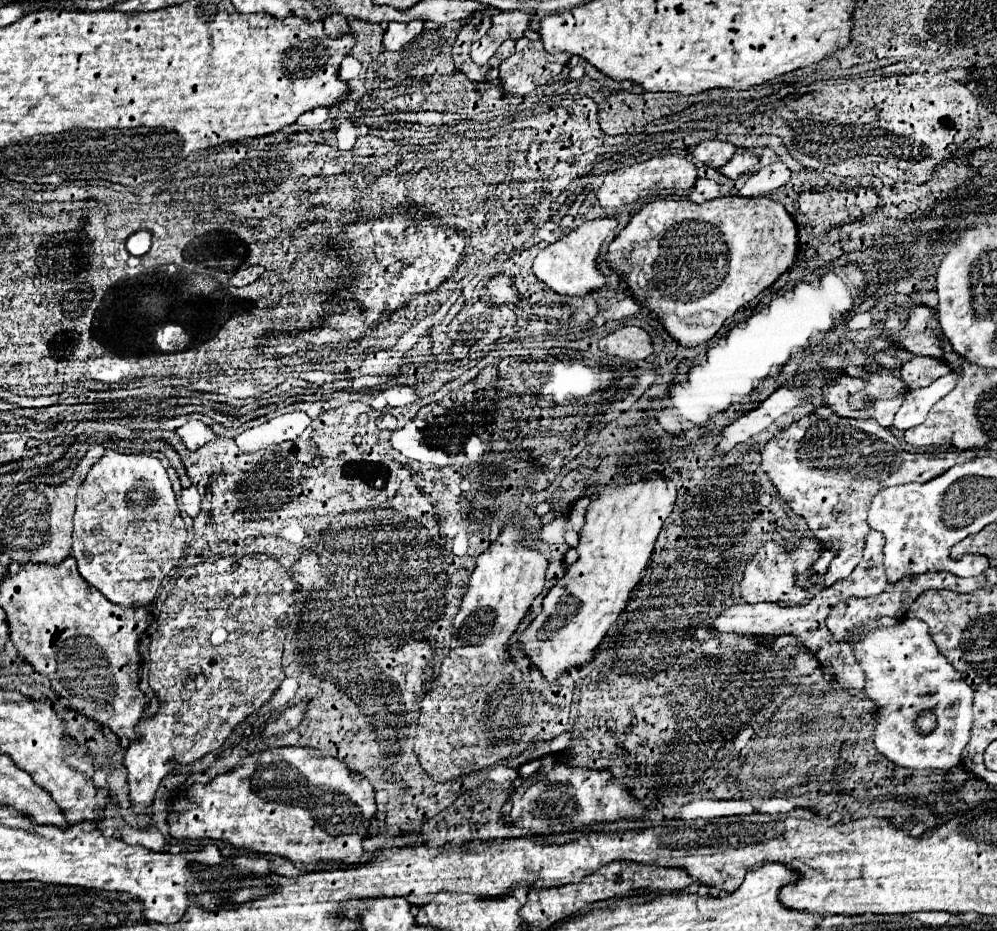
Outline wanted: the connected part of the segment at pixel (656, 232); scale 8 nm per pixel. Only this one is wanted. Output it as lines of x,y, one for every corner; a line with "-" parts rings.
724,196
694,204
692,200
654,200
638,210
626,228
610,242
606,266
628,284
640,306
658,316
666,332
682,346
694,348
708,342
738,308
772,286
798,258
798,232
786,208
770,198

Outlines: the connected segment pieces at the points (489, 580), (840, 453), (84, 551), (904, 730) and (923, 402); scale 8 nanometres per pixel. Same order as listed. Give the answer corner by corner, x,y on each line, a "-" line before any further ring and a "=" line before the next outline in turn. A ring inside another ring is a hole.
512,516
508,526
500,532
498,540
492,542
490,548
478,558
476,570
470,576
468,592
464,594
460,612
454,618
450,652
440,666
438,678
432,682
432,688
420,702
414,752
420,760
420,766
434,782
458,780
472,772
496,766
500,760
506,758
506,744
512,744
516,738
520,738
524,734
520,728
532,724
534,720
536,704
532,692
522,680
522,672
510,658
508,640
530,610
534,598
542,594
548,562
540,552
524,548
520,544
520,538
524,538
524,530
518,524
520,518
=
822,406
778,432
760,448
760,456
760,468
768,474
780,498
794,514
800,514
806,520
814,538
830,540
832,548
838,552
820,580
822,586
832,586
836,580
846,578
860,562
864,538
870,532
866,512
872,498
882,488
908,482
928,482
944,474
948,468
976,458
978,450
936,450
924,454
904,452
900,440
876,420
838,418
838,414
=
106,450
102,460
88,472
76,498
72,556
78,562
80,576
114,604
124,608
148,608
148,604
156,600
160,582
186,554
186,536
188,532
178,512
172,484
160,460
152,454
118,454
=
902,618
898,624
888,628
872,628
860,630
852,634
854,658
860,664
862,672
866,674
864,696
876,704
876,722
872,740
876,750
884,754
890,762
904,768
930,768
930,770
948,770
960,766
960,754
970,740
972,730
972,700
974,690
962,680
962,676
954,670
954,666
938,652
936,644
928,634
928,626
916,618
-
922,712
934,712
938,718
938,728
932,734
922,736
914,728
914,720
=
948,372
946,376
938,378
932,382
928,388
918,388
918,390
908,390
904,404
896,412
894,424
898,430
910,430
918,426
942,396
946,396
958,382
958,372

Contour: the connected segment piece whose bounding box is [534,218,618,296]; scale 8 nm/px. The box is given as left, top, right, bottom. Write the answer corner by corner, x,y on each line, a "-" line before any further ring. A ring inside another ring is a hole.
598,218
580,224
570,234
562,236
558,242
544,248
536,260
534,260
534,274
548,284
554,292
566,294
566,296
584,296
592,290
598,290
604,286
606,278
596,270
596,256
600,252
600,246
608,238
608,234
618,226
614,218

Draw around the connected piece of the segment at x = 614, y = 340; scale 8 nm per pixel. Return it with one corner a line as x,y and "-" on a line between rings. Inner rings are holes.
624,326
614,330
598,342
598,348
608,356
618,356
628,362
646,360
654,352
650,336
638,326

